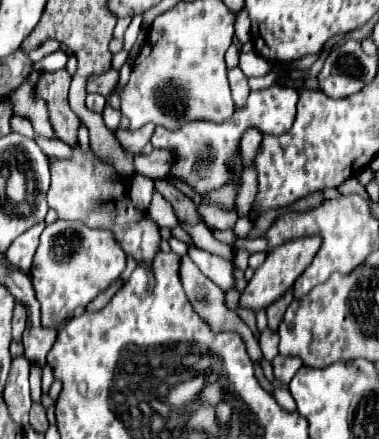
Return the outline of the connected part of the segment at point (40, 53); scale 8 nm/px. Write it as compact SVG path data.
M48 39L27 55L32 61L40 61L58 50L60 50L60 44L56 40Z

